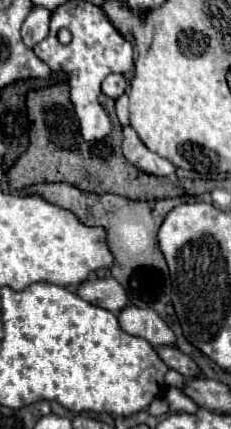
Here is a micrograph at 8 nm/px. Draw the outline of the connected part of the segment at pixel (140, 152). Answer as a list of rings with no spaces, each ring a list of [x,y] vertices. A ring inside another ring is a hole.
[[[126,126],[124,128],[124,142],[122,142],[122,152],[126,156],[128,162],[132,162],[136,168],[148,172],[148,174],[156,174],[156,176],[172,176],[176,166],[154,154],[152,150],[146,148],[146,144],[138,138],[138,134],[134,132],[132,126]]]

